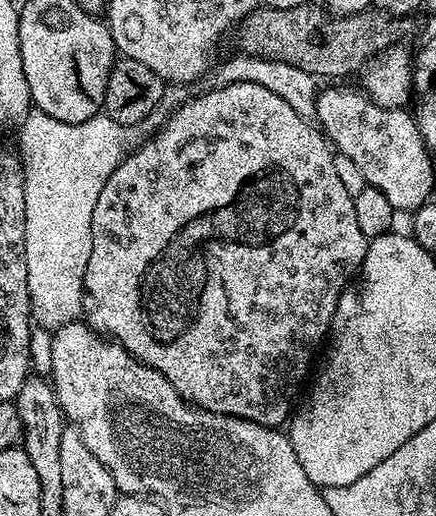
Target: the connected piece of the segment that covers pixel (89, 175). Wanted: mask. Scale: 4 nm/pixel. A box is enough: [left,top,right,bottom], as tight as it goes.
[19,53,317,331]

